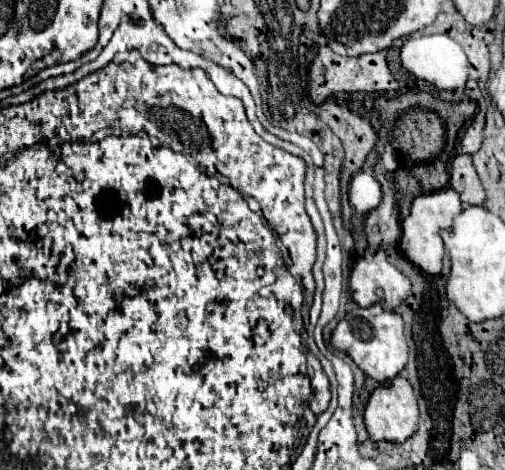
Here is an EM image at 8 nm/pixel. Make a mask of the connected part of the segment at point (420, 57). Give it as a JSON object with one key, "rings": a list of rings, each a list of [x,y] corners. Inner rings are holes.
{"rings":[[[445,34],[409,38],[401,48],[401,64],[409,74],[437,86],[439,90],[463,90],[467,82],[467,56],[463,48]]]}

